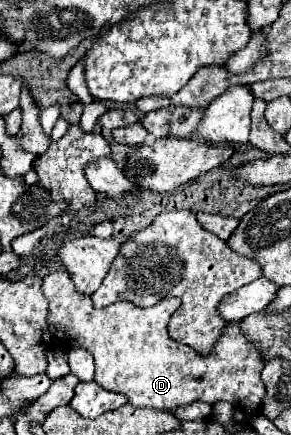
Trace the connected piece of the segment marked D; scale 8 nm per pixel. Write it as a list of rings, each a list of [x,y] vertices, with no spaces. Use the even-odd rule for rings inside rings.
[[[68,271],[48,273],[44,277],[42,291],[44,291],[46,299],[50,301],[48,325],[52,325],[56,343],[64,349],[74,349],[74,347],[88,349],[96,359],[96,377],[94,377],[96,383],[108,391],[124,393],[128,397],[128,403],[132,403],[136,407],[154,407],[154,409],[162,409],[166,413],[174,413],[174,409],[190,405],[194,401],[204,401],[204,403],[212,405],[212,403],[224,399],[224,401],[230,401],[234,407],[242,409],[244,413],[254,415],[260,409],[262,399],[266,395],[264,383],[260,379],[260,373],[264,367],[264,357],[262,357],[262,351],[258,351],[256,345],[246,339],[246,333],[242,333],[238,321],[226,323],[226,329],[218,337],[212,353],[204,357],[198,351],[194,351],[190,345],[186,345],[182,341],[174,341],[168,335],[168,321],[174,313],[174,299],[166,299],[150,309],[136,307],[130,301],[118,301],[104,309],[96,309],[88,295],[82,295],[74,289],[72,275]]]

